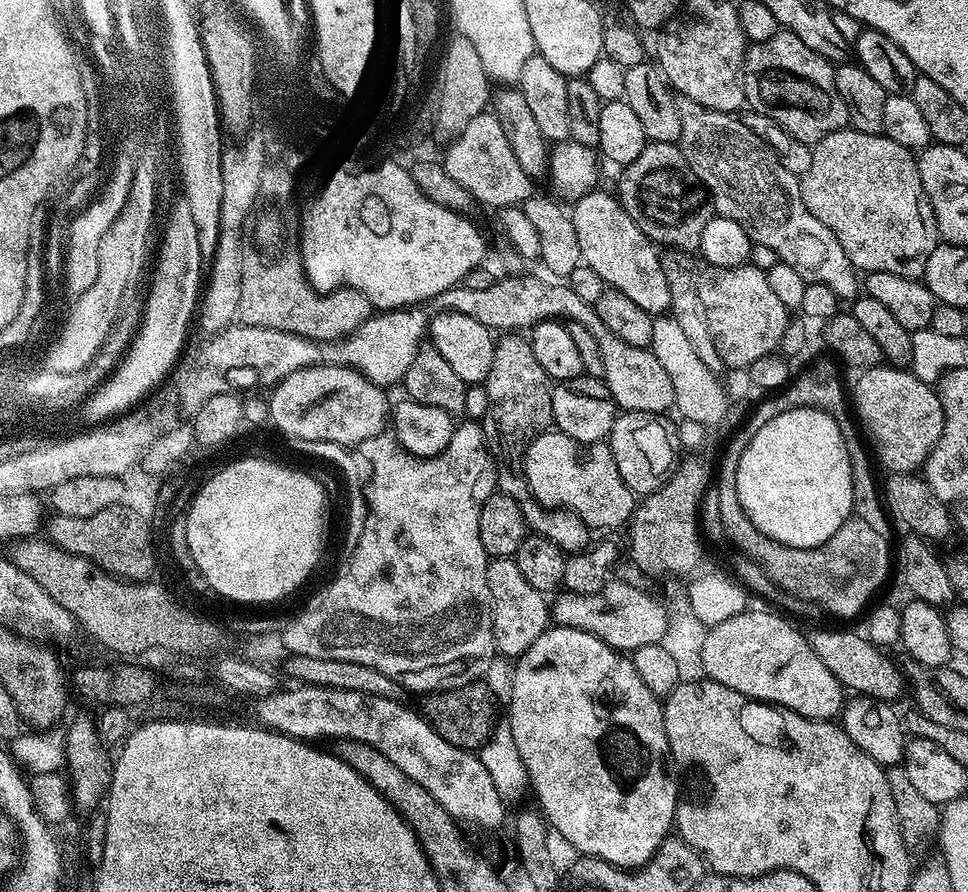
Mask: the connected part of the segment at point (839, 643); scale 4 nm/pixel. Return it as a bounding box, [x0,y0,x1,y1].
[807,628,902,701]

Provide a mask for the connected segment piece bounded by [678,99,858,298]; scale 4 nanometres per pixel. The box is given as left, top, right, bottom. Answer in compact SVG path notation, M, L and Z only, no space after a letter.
M681 99L680 117L682 134L678 141L679 155L686 161L687 171L712 191L710 199L713 209L719 215L738 222L753 244L774 250L777 261L793 268L801 276L801 281L830 286L830 290L841 298L855 297L858 292L857 269L853 268L846 250L842 250L842 242L834 238L830 226L822 226L822 222L818 222L818 218L806 210L806 202L802 202L800 177L790 174L778 153L762 137L754 134L754 130L750 130L739 115L731 112L710 110L693 100Z

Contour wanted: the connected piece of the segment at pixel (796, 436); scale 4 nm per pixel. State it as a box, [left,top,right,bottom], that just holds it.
[736,408,853,548]

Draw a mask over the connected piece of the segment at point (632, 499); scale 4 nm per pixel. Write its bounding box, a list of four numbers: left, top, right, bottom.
[522,430,638,529]

